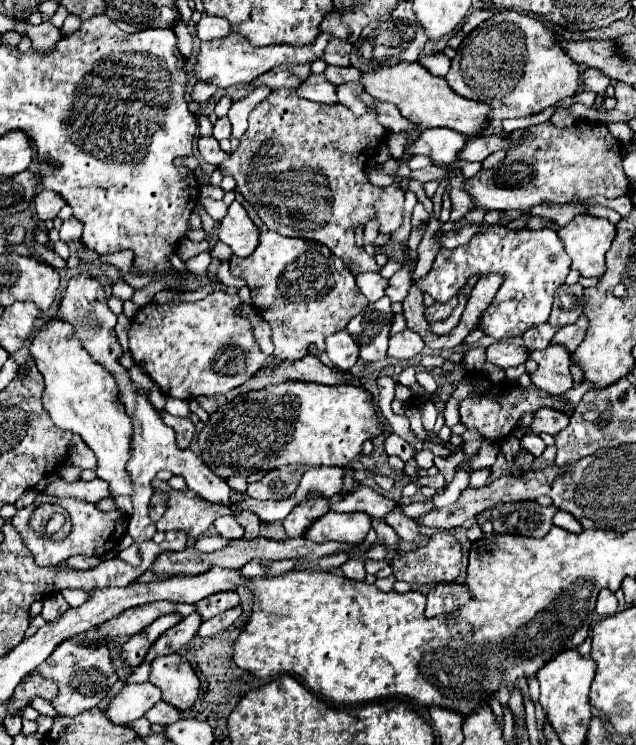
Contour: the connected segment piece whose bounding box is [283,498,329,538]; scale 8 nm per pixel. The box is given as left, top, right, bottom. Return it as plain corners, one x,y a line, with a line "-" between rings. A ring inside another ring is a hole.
309,498
293,508
293,512
283,520
285,532
289,538
301,538
305,534
305,528
313,524
313,520
319,520
329,512
329,500
325,498

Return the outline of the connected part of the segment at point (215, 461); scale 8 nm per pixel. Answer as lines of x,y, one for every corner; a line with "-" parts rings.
287,380
223,404
199,432
197,444
213,474
247,478
251,472
267,472
287,464
349,466
361,454
363,442
375,438
381,428
373,398
365,388

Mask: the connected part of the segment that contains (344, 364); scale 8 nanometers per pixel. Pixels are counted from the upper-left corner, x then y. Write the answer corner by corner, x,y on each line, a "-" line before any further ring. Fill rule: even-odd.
341,330
333,336
327,336
325,354
331,360
331,364
339,370
351,370
359,360
357,342
349,336
347,330

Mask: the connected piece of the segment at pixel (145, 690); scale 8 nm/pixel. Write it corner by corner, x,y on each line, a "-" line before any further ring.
151,682
127,684
115,698
111,698
105,716
117,726
127,726
129,722
139,720
159,700
161,700
161,690

